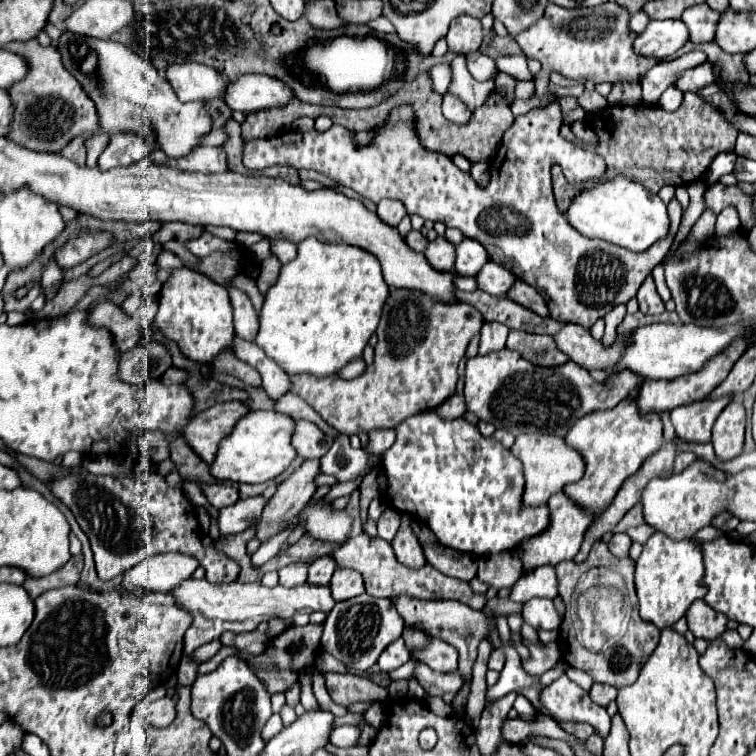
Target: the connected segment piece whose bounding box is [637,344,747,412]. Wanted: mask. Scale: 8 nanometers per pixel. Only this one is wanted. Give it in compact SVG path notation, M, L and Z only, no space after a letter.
M733 344L733 348L725 348L725 352L721 352L721 356L713 356L713 360L709 360L709 364L705 364L705 368L701 368L701 372L695 372L693 376L681 376L677 380L647 380L641 386L637 404L643 412L663 412L663 410L673 410L677 406L689 404L689 402L699 402L701 398L707 398L729 374L729 368L733 368L733 364L741 358L741 354L747 348L741 348L741 344Z

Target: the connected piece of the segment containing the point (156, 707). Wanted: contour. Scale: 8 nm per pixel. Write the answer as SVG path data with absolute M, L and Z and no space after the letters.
M163 698L163 700L157 700L153 702L153 726L167 726L175 720L177 716L177 710L175 710L175 702L171 698Z

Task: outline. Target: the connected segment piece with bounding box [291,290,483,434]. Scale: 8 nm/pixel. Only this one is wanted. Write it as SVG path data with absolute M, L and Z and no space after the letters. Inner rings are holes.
M391 290L389 300L385 302L381 322L377 328L377 346L373 364L353 380L341 380L339 376L291 376L291 392L301 396L329 426L341 434L357 434L359 430L369 432L375 428L395 428L401 420L441 406L457 390L457 366L465 356L469 340L479 334L483 326L481 314L463 302L445 304L433 296L427 296L419 290ZM417 330L423 338L415 338Z

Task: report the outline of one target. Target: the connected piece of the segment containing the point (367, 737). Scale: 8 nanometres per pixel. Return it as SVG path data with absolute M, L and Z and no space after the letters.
M365 722L358 723L358 726L360 727L361 733L357 742L357 746L365 746L370 744L375 738L377 730Z

